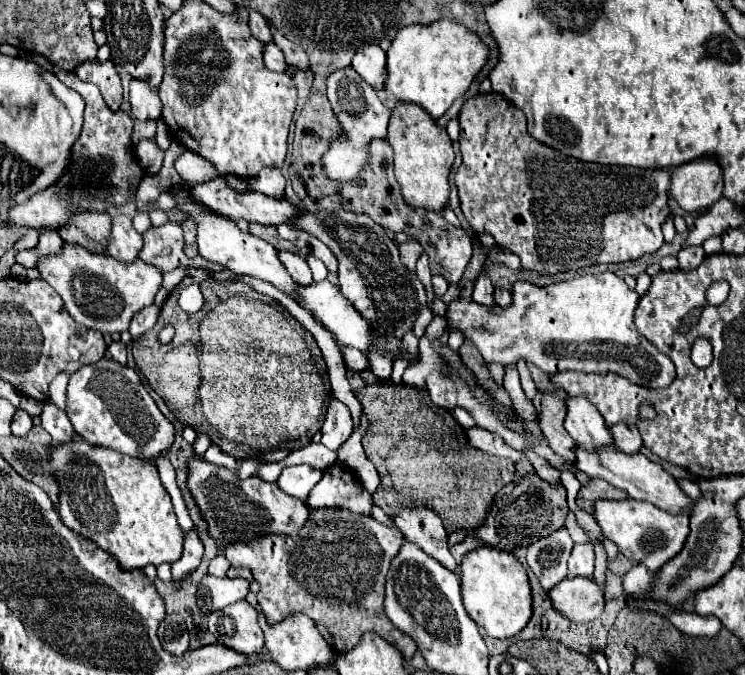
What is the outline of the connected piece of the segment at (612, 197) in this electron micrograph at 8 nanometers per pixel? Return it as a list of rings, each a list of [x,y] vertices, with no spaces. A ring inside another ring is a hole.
[[[498,93],[470,97],[458,115],[462,165],[456,173],[460,207],[476,233],[490,233],[500,247],[522,259],[522,269],[540,275],[574,271],[598,263],[622,263],[662,247],[660,225],[670,217],[668,169],[604,167],[584,163],[538,143],[526,131],[524,113]]]

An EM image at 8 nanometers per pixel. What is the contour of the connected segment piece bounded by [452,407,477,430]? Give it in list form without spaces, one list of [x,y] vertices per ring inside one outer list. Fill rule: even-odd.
[[[457,407],[452,411],[453,417],[456,421],[464,428],[470,429],[472,427],[477,427],[473,417],[463,408]]]

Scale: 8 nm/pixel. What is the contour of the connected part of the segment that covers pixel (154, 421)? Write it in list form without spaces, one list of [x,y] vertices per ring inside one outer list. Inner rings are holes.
[[[106,357],[92,367],[86,365],[70,375],[66,413],[74,431],[90,445],[112,447],[130,457],[154,459],[158,453],[166,451],[174,439],[172,423],[156,407],[138,371]]]

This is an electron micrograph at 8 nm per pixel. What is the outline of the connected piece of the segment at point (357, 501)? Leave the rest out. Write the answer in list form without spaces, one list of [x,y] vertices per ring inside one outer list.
[[[336,461],[324,469],[322,479],[310,491],[306,505],[310,509],[320,507],[346,507],[358,515],[372,515],[372,493],[358,481],[354,471]]]

